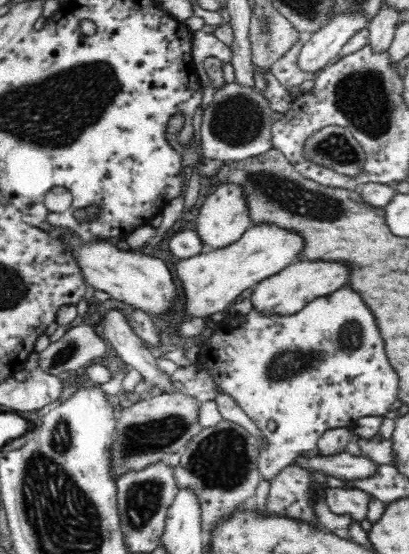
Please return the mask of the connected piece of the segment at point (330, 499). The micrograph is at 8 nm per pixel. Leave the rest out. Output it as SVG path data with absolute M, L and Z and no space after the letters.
M330 487L325 491L325 496L326 504L333 514L349 516L354 521L365 519L372 498L365 491Z

